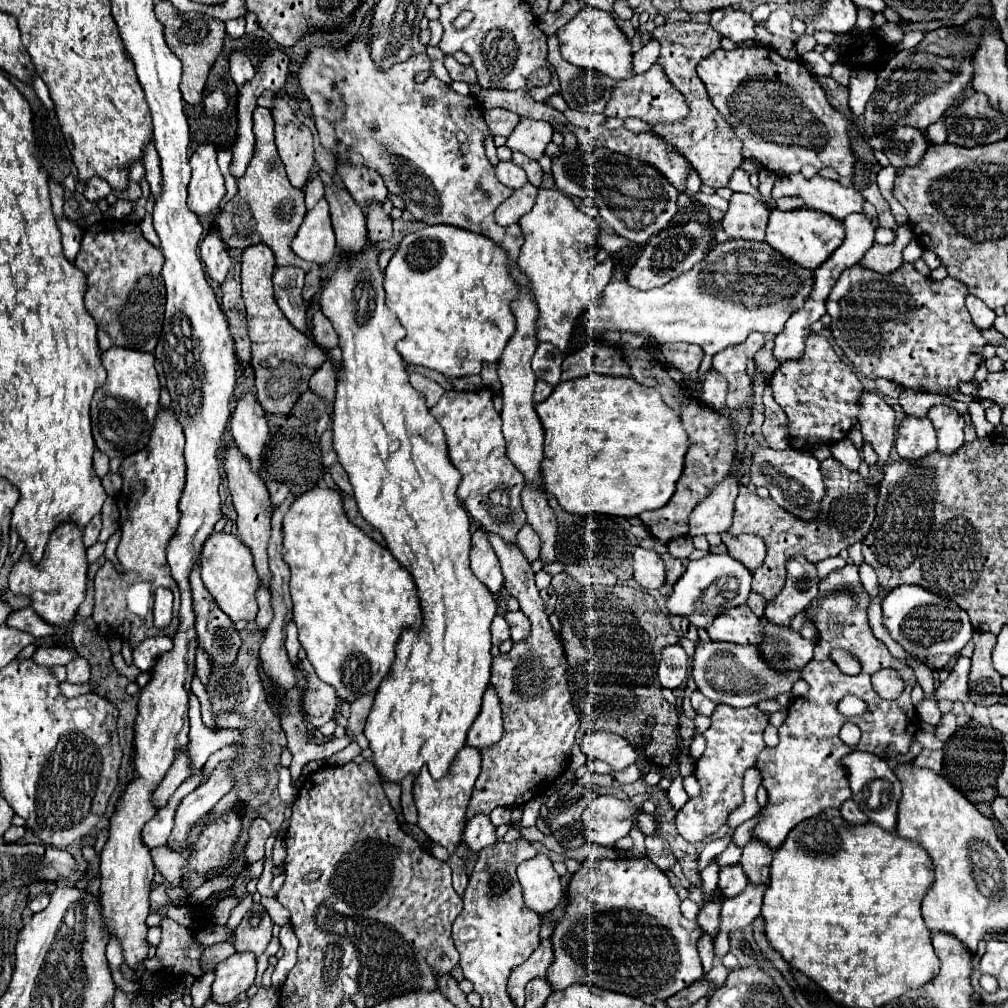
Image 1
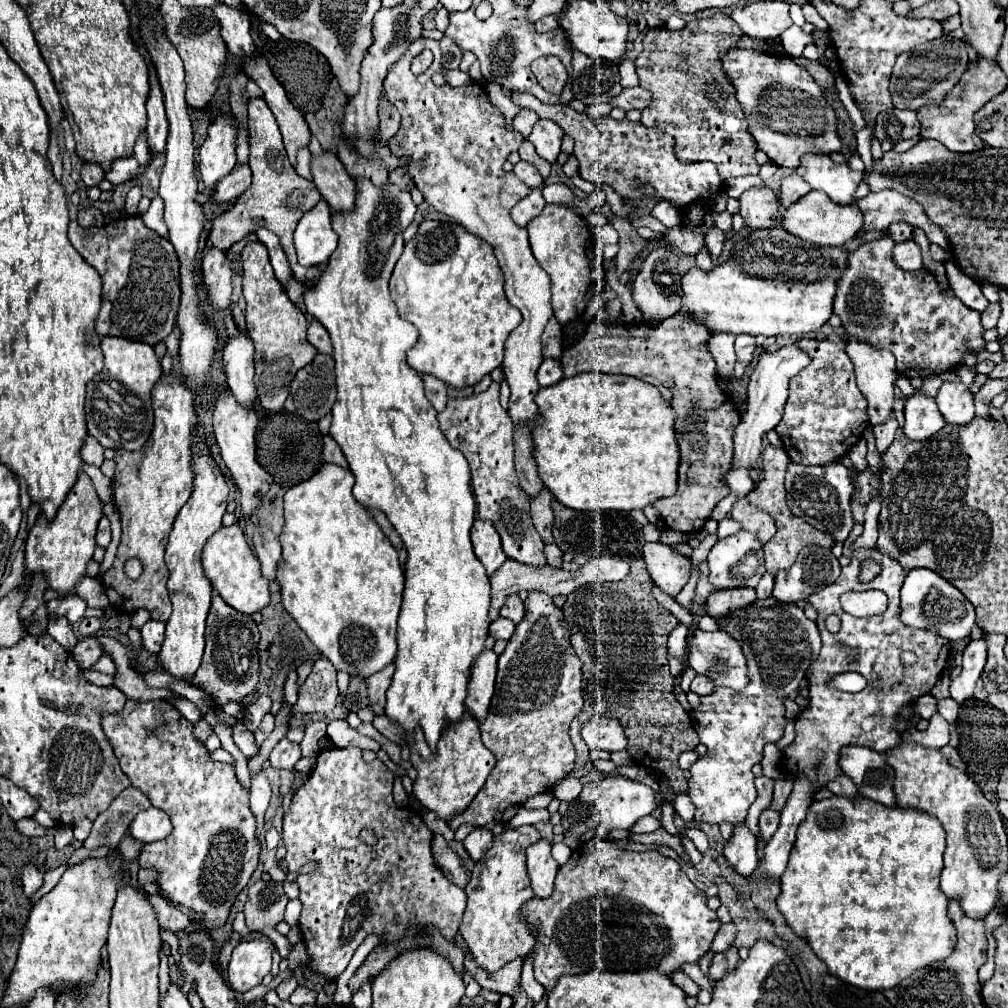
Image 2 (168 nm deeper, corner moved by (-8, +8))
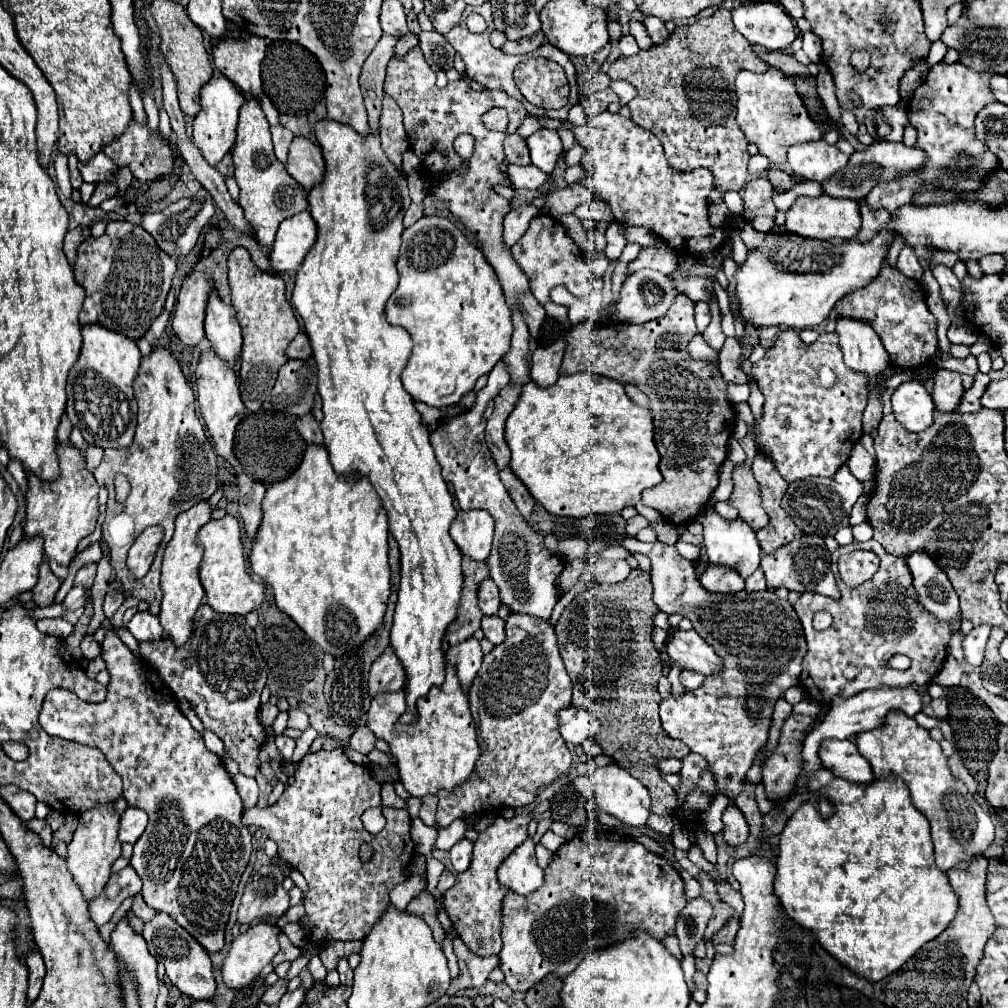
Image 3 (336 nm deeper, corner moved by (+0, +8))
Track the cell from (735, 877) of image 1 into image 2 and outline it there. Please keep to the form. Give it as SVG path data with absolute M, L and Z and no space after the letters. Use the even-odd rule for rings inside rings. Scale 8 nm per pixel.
M741 823L741 825L735 825L733 835L725 843L723 851L725 851L725 857L729 859L729 863L735 867L735 871L741 873L743 877L749 877L759 865L755 849L757 849L755 835L747 829L745 823Z

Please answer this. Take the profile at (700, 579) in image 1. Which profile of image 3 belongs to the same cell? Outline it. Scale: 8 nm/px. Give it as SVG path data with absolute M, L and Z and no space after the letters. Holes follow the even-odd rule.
M711 507L705 509L705 513L701 513L697 517L697 521L703 525L705 533L703 533L703 545L707 551L707 563L709 565L727 565L731 569L735 569L743 579L747 579L747 575L751 575L761 561L761 549L755 537L755 531L741 519L735 521L723 521Z

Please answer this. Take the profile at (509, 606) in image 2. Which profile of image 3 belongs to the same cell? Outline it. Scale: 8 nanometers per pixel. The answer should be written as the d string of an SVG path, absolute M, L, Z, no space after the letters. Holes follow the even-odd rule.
M485 579L481 583L481 587L479 587L479 609L485 615L497 615L499 607L501 607L499 589L497 589L497 585L491 579Z

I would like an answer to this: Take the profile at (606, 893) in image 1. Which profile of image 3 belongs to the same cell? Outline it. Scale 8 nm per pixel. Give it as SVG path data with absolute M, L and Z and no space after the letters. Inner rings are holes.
M615 831L577 833L555 851L553 861L545 869L543 887L531 895L517 895L509 891L503 899L503 949L499 953L499 961L501 971L505 973L505 983L513 991L525 993L547 975L569 975L575 967L579 967L587 953L631 939L637 931L645 931L663 943L667 935L675 935L677 917L683 911L683 905L687 905L683 879L667 859Z

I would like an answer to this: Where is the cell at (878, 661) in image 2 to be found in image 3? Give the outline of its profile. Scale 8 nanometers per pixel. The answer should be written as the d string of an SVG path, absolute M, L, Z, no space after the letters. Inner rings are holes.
M875 539L867 543L851 543L847 547L839 547L833 553L833 561L837 563L841 551L867 549L877 553L881 559L879 571L867 583L849 589L839 579L837 567L833 569L841 599L835 601L831 597L819 593L803 593L795 603L795 611L803 623L805 639L807 639L807 655L803 659L801 687L807 695L819 701L821 715L815 717L813 729L821 723L825 713L831 707L835 697L851 697L859 693L857 689L875 689L875 687L923 687L927 685L939 665L943 665L947 657L947 643L951 639L951 631L947 623L939 623L933 615L923 611L915 601L915 591L911 587L911 575L905 559L897 559L885 553ZM815 611L827 611L833 615L833 625L827 631L815 631L811 621ZM903 653L911 659L911 667L905 671L889 669L885 663L891 655Z

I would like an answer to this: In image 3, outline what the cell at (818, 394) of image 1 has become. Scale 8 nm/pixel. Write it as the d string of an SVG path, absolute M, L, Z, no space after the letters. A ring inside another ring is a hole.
M793 329L779 333L775 345L767 349L765 357L753 365L753 375L759 381L759 389L765 395L763 419L755 427L757 451L771 457L775 469L785 481L815 477L831 477L847 461L853 445L861 439L861 415L867 407L863 373L855 373L845 367L843 355L839 351L837 333L821 333L811 345L803 343Z

